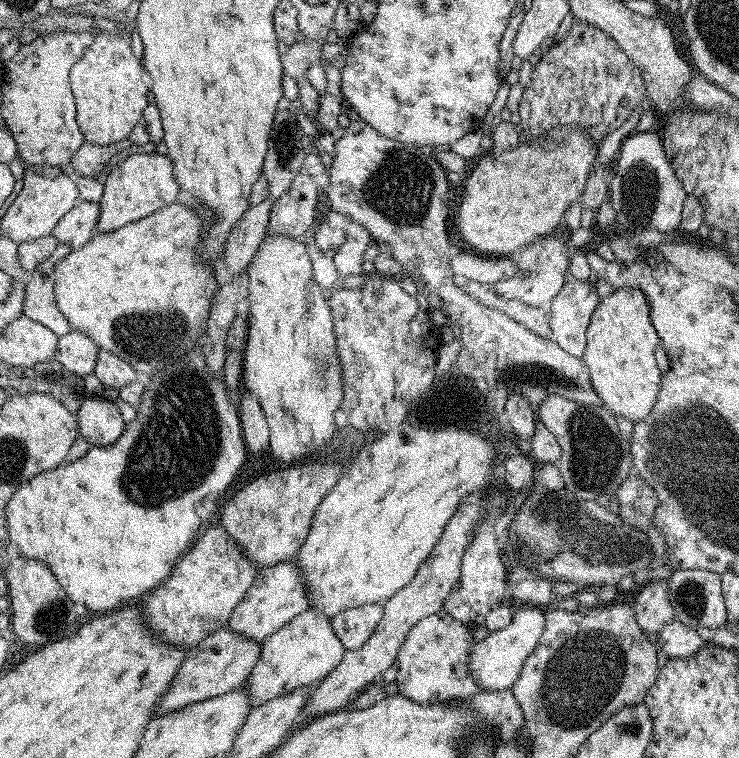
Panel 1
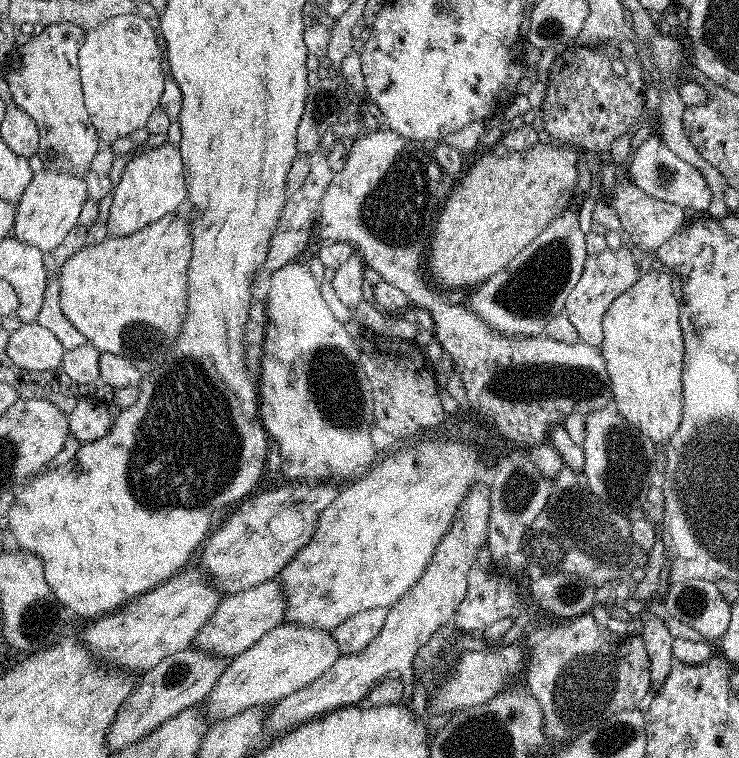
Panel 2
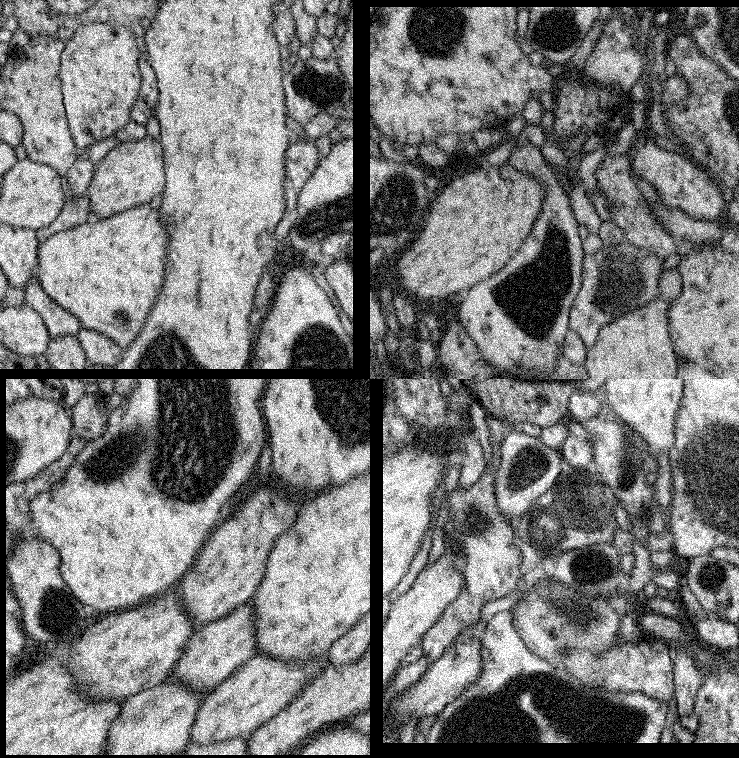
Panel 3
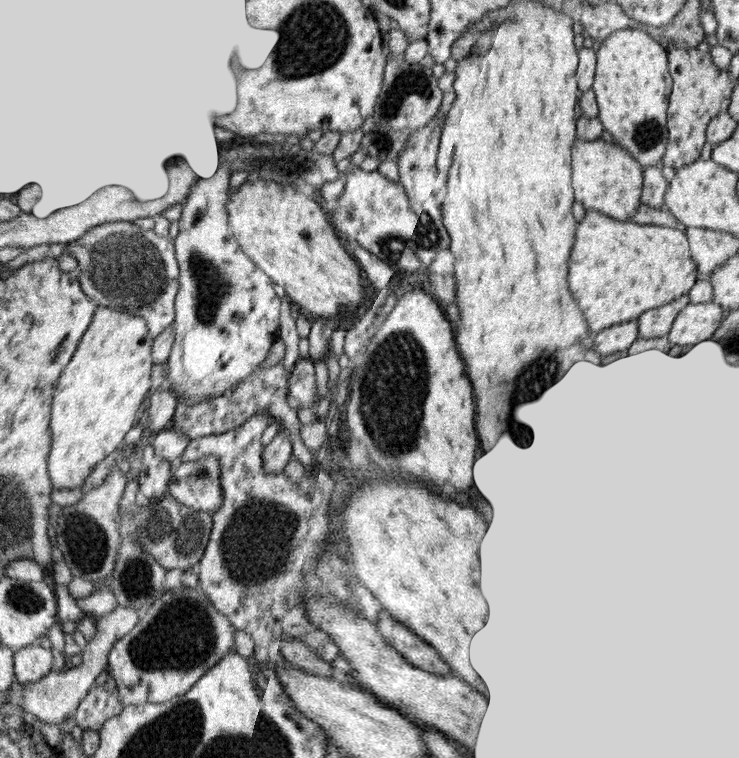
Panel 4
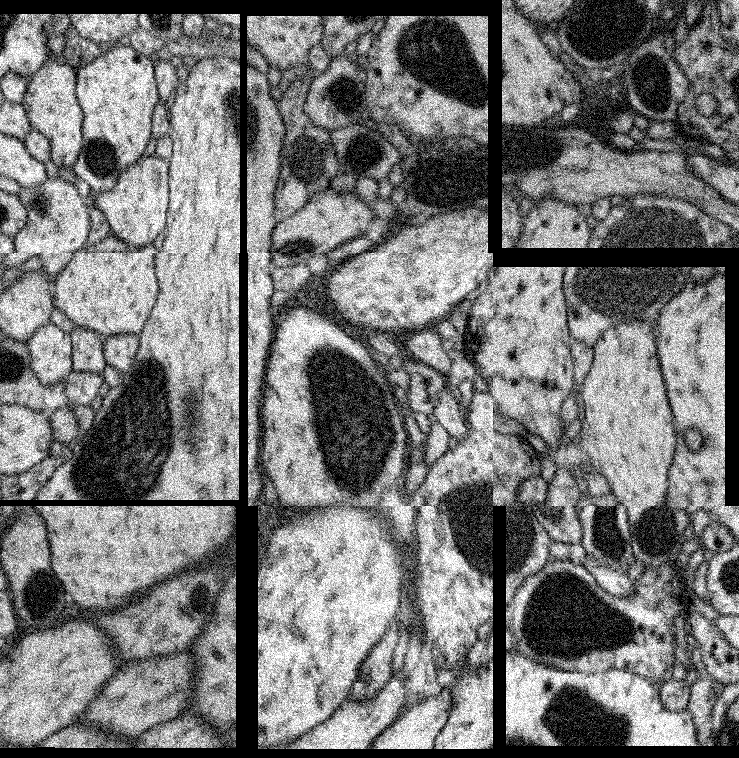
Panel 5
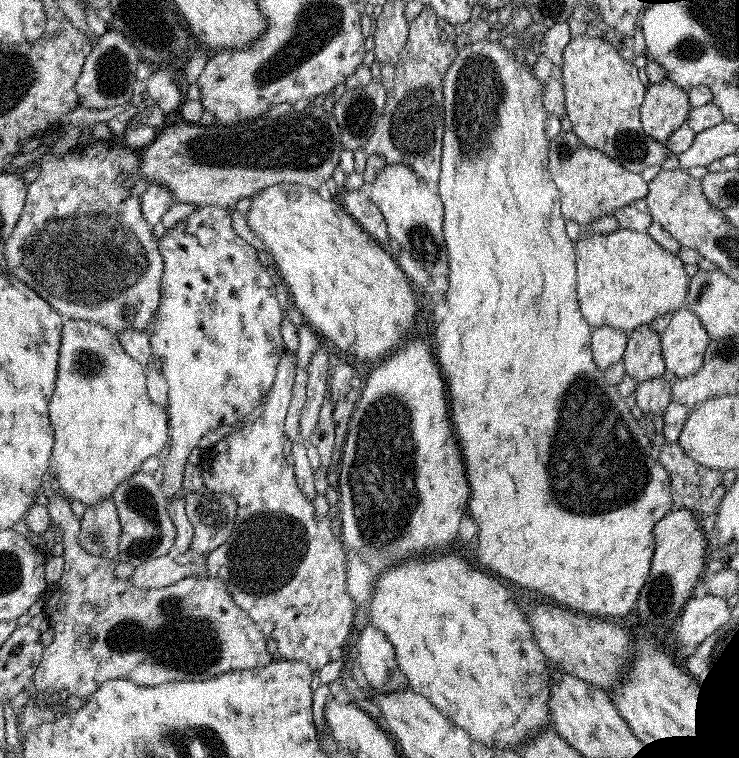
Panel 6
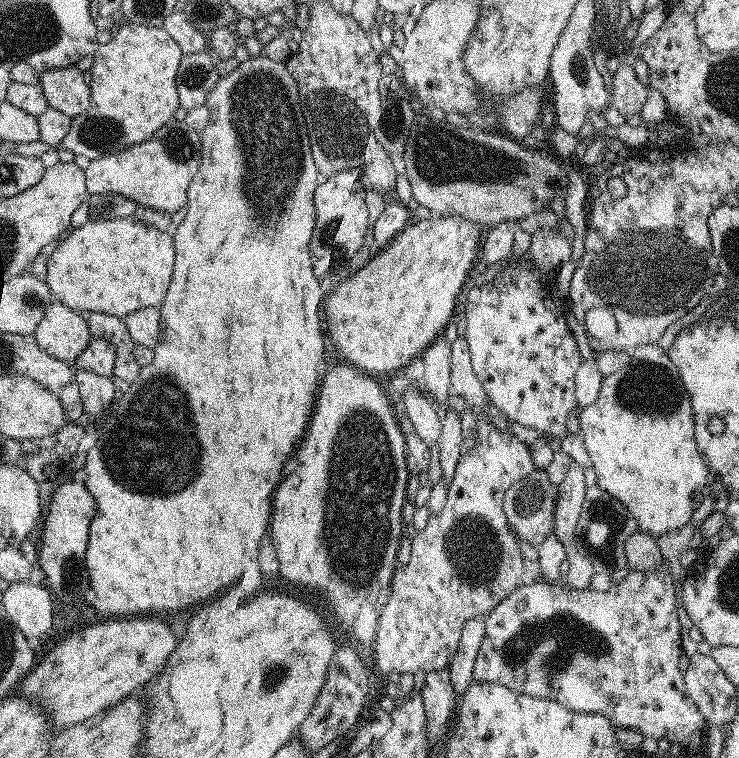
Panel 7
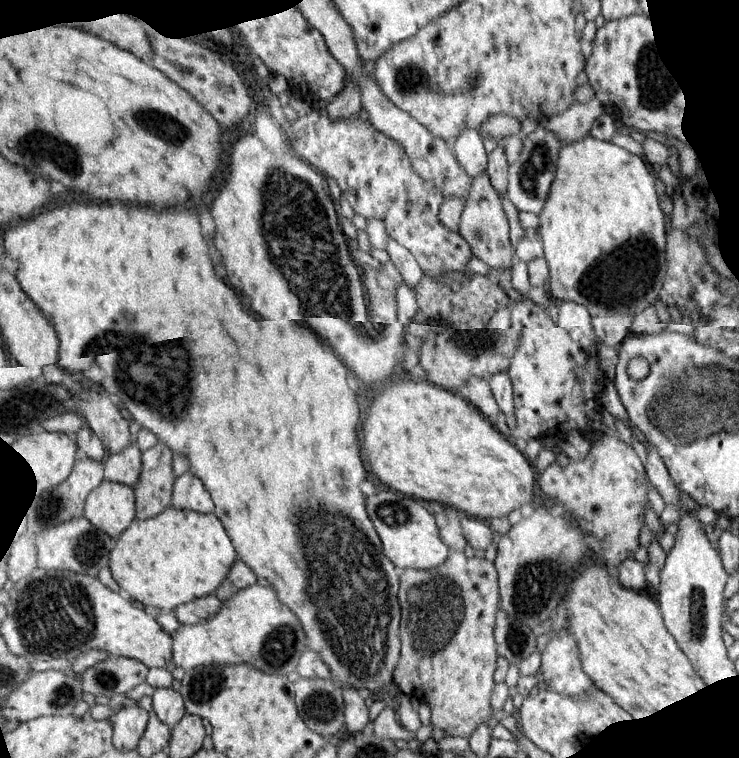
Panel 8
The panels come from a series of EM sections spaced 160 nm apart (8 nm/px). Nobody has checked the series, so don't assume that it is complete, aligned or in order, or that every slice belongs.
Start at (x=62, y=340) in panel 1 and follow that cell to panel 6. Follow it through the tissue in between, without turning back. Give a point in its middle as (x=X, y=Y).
(x=655, y=396)

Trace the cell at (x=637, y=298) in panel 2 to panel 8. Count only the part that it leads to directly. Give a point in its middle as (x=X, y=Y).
(x=602, y=232)

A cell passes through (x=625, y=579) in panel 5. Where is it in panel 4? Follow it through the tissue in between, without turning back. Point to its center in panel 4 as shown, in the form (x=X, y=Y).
(x=53, y=699)

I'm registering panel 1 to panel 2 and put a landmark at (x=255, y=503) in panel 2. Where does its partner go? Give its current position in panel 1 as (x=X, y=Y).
(x=246, y=496)

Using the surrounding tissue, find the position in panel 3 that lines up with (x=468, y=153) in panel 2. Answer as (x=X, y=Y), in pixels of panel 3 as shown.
(x=457, y=159)

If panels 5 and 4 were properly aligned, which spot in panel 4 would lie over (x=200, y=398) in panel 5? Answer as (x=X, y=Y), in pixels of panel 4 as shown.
(x=514, y=395)

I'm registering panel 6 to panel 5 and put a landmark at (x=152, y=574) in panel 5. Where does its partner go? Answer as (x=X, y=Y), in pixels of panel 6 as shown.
(x=561, y=580)

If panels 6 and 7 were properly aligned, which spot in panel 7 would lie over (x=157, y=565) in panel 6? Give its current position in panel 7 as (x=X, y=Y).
(x=576, y=576)

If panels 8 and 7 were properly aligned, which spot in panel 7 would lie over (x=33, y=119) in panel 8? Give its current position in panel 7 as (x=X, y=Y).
(x=156, y=716)

